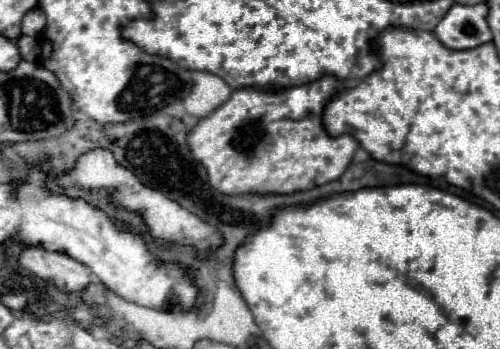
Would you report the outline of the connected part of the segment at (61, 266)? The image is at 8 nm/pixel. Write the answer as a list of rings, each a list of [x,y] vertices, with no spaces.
[[[25,247],[19,255],[19,263],[63,293],[83,291],[91,283],[91,271],[85,265],[63,253],[45,251],[43,247]]]

